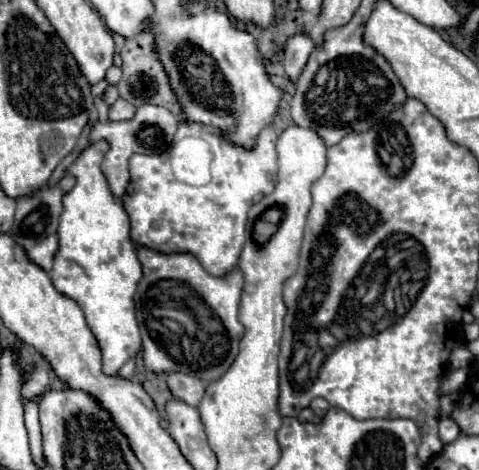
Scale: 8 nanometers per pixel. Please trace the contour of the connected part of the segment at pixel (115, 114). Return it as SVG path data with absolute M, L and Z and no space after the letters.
M118 99L112 107L110 107L110 119L112 121L130 121L136 113L136 107L132 107L132 103L124 101L124 99Z

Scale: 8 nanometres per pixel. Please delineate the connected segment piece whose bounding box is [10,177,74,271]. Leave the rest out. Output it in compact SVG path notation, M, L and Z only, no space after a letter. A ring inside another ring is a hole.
M62 177L60 183L52 189L42 187L34 197L22 197L16 199L16 219L12 225L10 235L16 239L16 243L24 249L24 253L30 257L32 263L36 263L40 269L48 271L52 269L52 255L56 253L56 227L62 213L62 195L74 185L72 177Z

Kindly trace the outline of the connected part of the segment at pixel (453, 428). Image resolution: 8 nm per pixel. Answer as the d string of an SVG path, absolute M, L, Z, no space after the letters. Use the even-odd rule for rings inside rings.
M442 417L442 419L440 419L440 439L442 439L444 443L450 443L450 441L454 441L458 435L460 435L458 423L456 423L454 419Z

